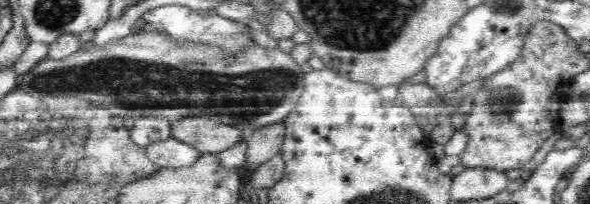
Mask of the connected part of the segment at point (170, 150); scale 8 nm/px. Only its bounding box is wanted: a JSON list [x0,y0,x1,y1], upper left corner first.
[145,138,198,166]

